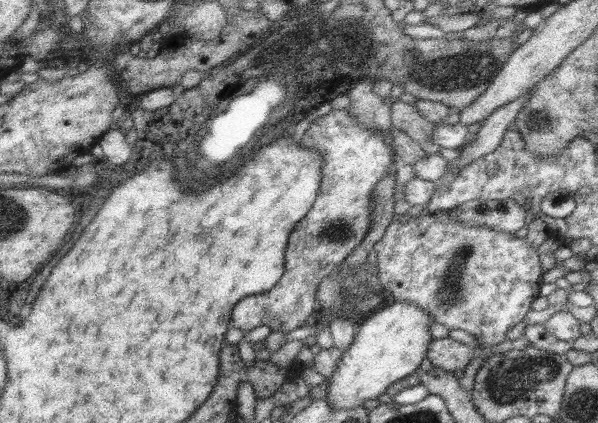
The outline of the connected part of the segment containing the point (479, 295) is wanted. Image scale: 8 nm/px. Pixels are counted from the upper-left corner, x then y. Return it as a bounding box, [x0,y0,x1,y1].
[372,214,542,347]

